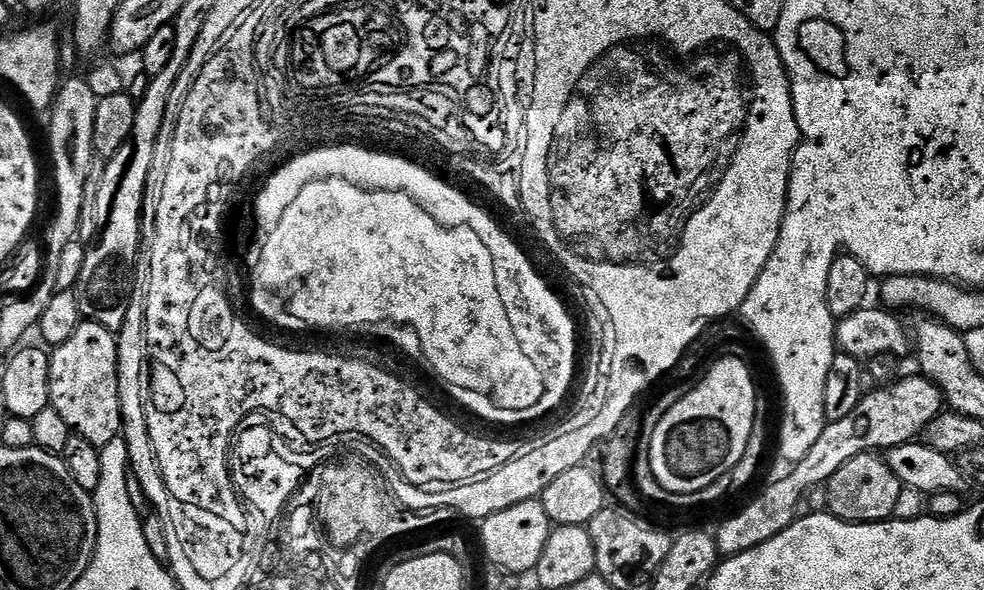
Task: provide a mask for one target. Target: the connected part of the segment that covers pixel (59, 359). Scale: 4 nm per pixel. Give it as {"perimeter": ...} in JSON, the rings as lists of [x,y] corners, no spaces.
{"perimeter":[[[85,319],[66,338],[66,342],[55,345],[50,352],[50,407],[58,410],[62,418],[71,426],[75,435],[86,438],[97,446],[109,444],[121,435],[124,418],[120,405],[120,363],[118,362],[118,346],[120,341],[117,333],[95,320]]]}

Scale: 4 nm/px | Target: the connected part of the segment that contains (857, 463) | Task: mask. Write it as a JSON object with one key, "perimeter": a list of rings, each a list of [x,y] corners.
{"perimeter":[[[863,452],[834,473],[827,482],[827,511],[839,520],[849,520],[851,524],[879,524],[882,520],[893,519],[896,507],[906,493],[906,485],[894,474],[887,459],[876,452]]]}

